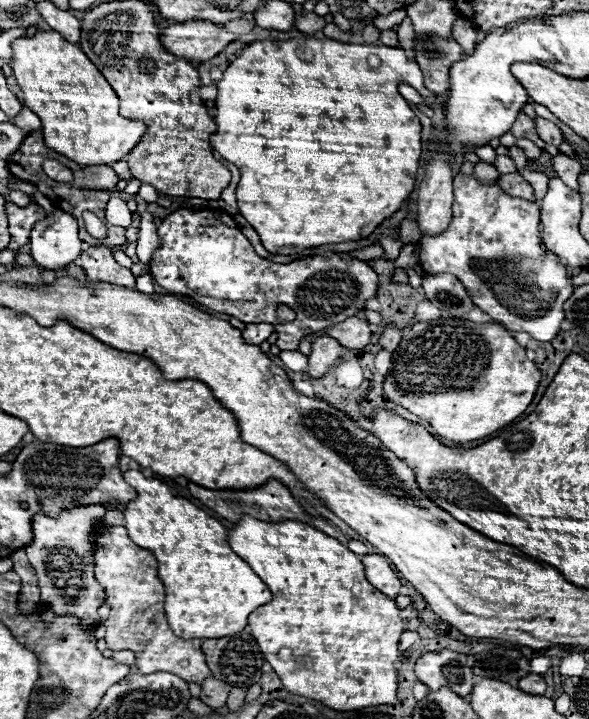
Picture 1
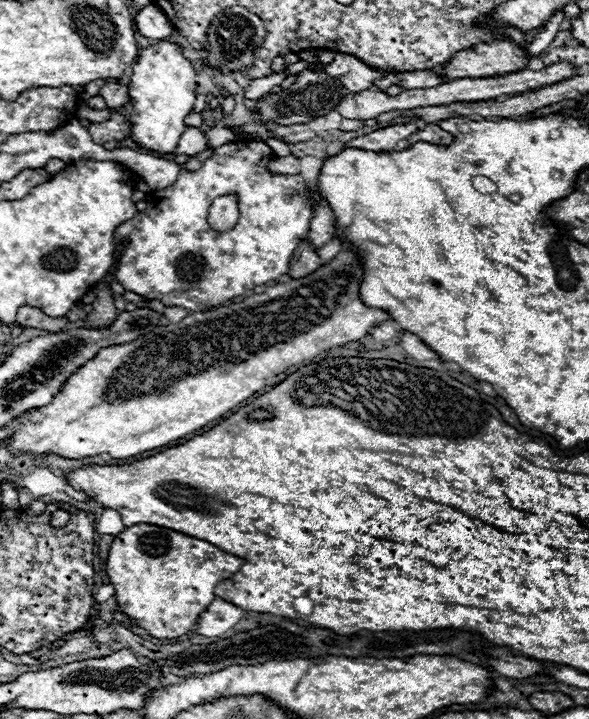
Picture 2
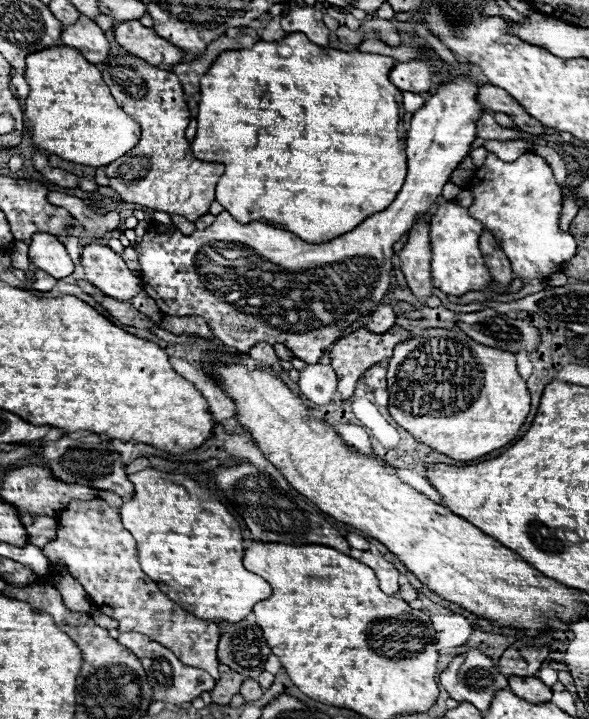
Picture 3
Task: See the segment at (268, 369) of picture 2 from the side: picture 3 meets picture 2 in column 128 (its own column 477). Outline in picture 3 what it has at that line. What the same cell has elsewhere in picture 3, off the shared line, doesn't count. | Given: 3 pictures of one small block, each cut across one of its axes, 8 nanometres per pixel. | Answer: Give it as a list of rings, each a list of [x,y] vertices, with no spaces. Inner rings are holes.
[[[428,328],[424,330],[420,336],[414,336],[402,344],[398,344],[394,348],[394,356],[388,362],[388,412],[390,416],[396,420],[398,426],[402,426],[404,430],[408,430],[416,440],[420,440],[422,444],[434,448],[440,454],[446,454],[454,460],[472,460],[478,456],[484,456],[496,448],[506,446],[520,430],[520,426],[524,424],[528,410],[530,410],[530,392],[526,386],[526,380],[522,380],[522,376],[516,370],[516,356],[510,352],[502,352],[500,348],[486,348],[484,344],[478,344],[474,340],[470,340],[462,330],[454,330],[454,328]]]

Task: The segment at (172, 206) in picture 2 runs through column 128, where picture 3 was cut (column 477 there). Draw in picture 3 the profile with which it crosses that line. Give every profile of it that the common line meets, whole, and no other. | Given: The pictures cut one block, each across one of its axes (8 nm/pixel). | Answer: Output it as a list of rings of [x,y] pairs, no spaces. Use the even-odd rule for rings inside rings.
[[[444,202],[436,214],[430,218],[430,242],[432,242],[432,282],[444,294],[464,296],[472,290],[486,290],[492,286],[492,274],[484,262],[484,256],[478,246],[478,238],[484,230],[484,224],[468,214],[468,208],[462,208],[452,202]]]

